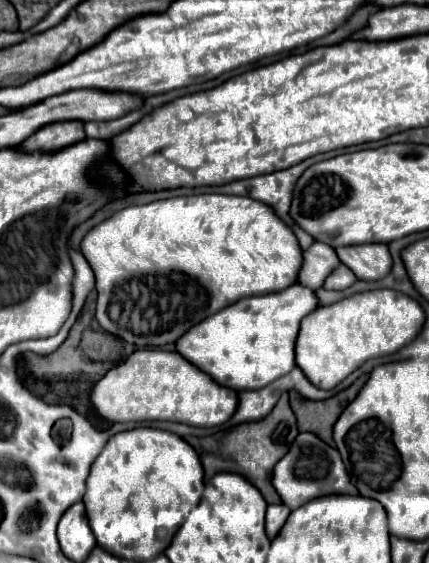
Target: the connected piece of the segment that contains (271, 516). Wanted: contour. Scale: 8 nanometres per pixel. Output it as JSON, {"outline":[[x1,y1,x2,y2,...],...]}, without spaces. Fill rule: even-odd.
{"outline":[[272,504,272,506,268,506,268,512,266,512,266,534,268,534,270,540,278,534,278,530,286,522,288,514,290,514,290,510,284,504]]}

